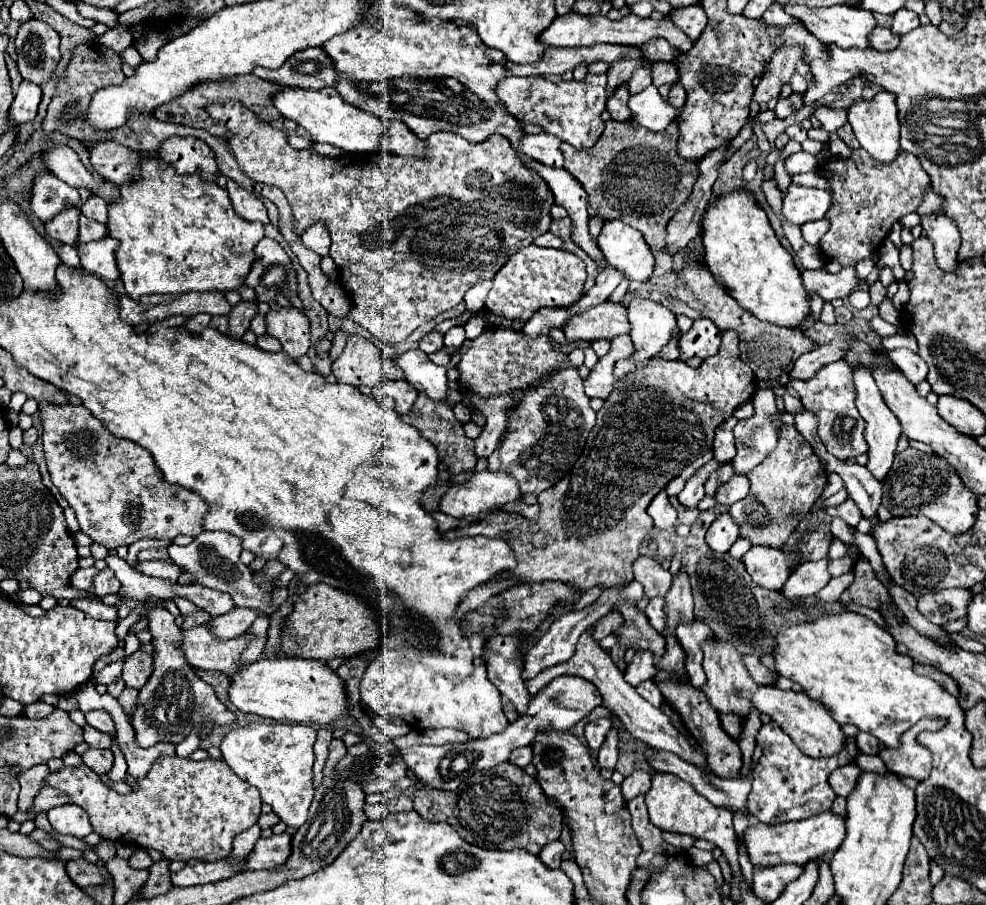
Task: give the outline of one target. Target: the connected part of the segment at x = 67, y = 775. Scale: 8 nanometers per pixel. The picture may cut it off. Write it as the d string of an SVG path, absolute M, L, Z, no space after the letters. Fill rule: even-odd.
M159 758L151 770L147 772L147 776L143 780L137 780L139 790L133 790L127 796L117 794L115 790L107 788L101 778L91 772L91 768L87 766L79 766L79 768L63 768L61 772L49 774L47 776L47 786L59 788L61 792L69 794L71 802L81 806L91 820L93 832L101 834L107 840L113 842L129 842L141 848L155 848L159 852L163 852L163 856L167 860L203 860L203 862L215 862L215 860L223 860L229 856L231 852L231 840L251 828L259 814L261 814L261 796L259 790L249 786L245 780L241 780L225 760L213 760L207 758L203 762L195 762L195 760L185 760L185 758Z

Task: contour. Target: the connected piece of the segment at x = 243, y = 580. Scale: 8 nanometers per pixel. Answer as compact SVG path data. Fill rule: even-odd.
M201 532L191 544L187 544L187 546L171 544L167 550L175 564L179 564L187 572L195 574L199 584L227 592L237 606L255 608L267 616L273 616L279 610L275 604L271 604L271 592L257 586L253 582L253 574L251 574L249 566L245 566L239 560L239 554L243 548L241 548L241 540L237 536L231 536L229 532Z

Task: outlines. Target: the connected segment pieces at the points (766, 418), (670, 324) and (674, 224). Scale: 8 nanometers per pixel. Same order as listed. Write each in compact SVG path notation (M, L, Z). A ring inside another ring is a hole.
M759 390L753 398L755 416L749 420L739 420L733 428L733 436L737 442L737 456L733 460L735 472L745 474L755 468L763 456L777 444L777 432L781 420L777 418L781 412L775 406L775 396L771 390Z
M635 298L629 304L627 318L631 324L629 336L635 348L631 360L635 362L657 356L661 348L669 342L671 334L679 334L675 314L669 312L665 306L645 298Z
M727 144L727 148L719 148L719 152L711 152L711 156L707 156L707 160L699 162L701 176L697 178L691 196L679 206L679 210L667 224L665 248L667 248L669 256L679 254L699 234L701 218L703 218L707 202L711 198L711 186L717 180L721 158L727 150L729 150L729 144Z

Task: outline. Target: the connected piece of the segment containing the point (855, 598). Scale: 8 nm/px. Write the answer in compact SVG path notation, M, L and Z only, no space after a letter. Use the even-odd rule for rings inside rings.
M859 556L853 572L855 572L855 582L843 592L843 596L841 596L843 602L855 602L855 604L869 606L869 608L877 608L883 602L893 604L891 596L887 596L887 590L877 580L877 576L865 556Z

